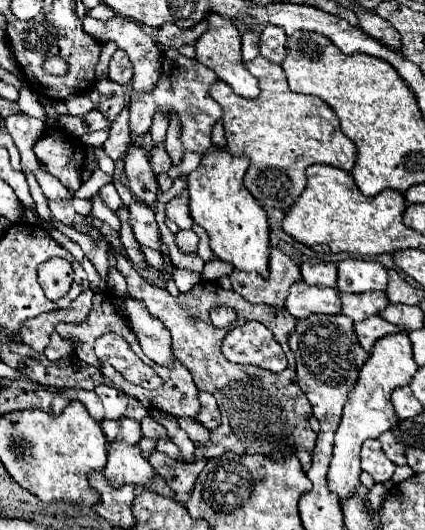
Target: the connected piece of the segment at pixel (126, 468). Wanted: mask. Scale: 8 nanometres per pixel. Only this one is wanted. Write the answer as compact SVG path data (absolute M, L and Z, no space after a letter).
M132 418L104 420L104 434L110 440L108 462L106 462L106 482L112 488L122 488L126 484L146 486L156 476L154 468L142 458L136 442L142 438L140 422Z

